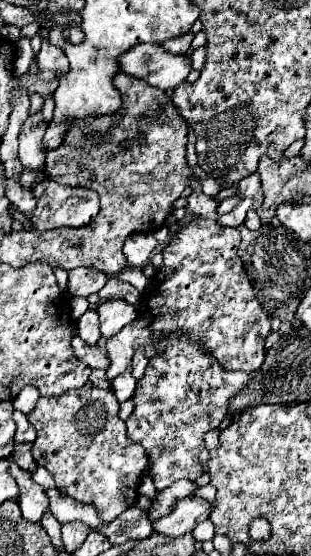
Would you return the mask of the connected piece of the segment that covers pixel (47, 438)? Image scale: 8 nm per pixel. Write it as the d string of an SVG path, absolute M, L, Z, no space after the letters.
M90 382L84 388L70 390L60 398L40 398L38 406L28 414L28 420L36 428L36 442L32 446L34 460L52 472L56 486L70 498L94 504L104 522L112 522L124 510L132 508L138 498L138 486L142 482L142 470L148 462L144 448L128 438L126 422L118 418L118 400L112 390L100 390Z

